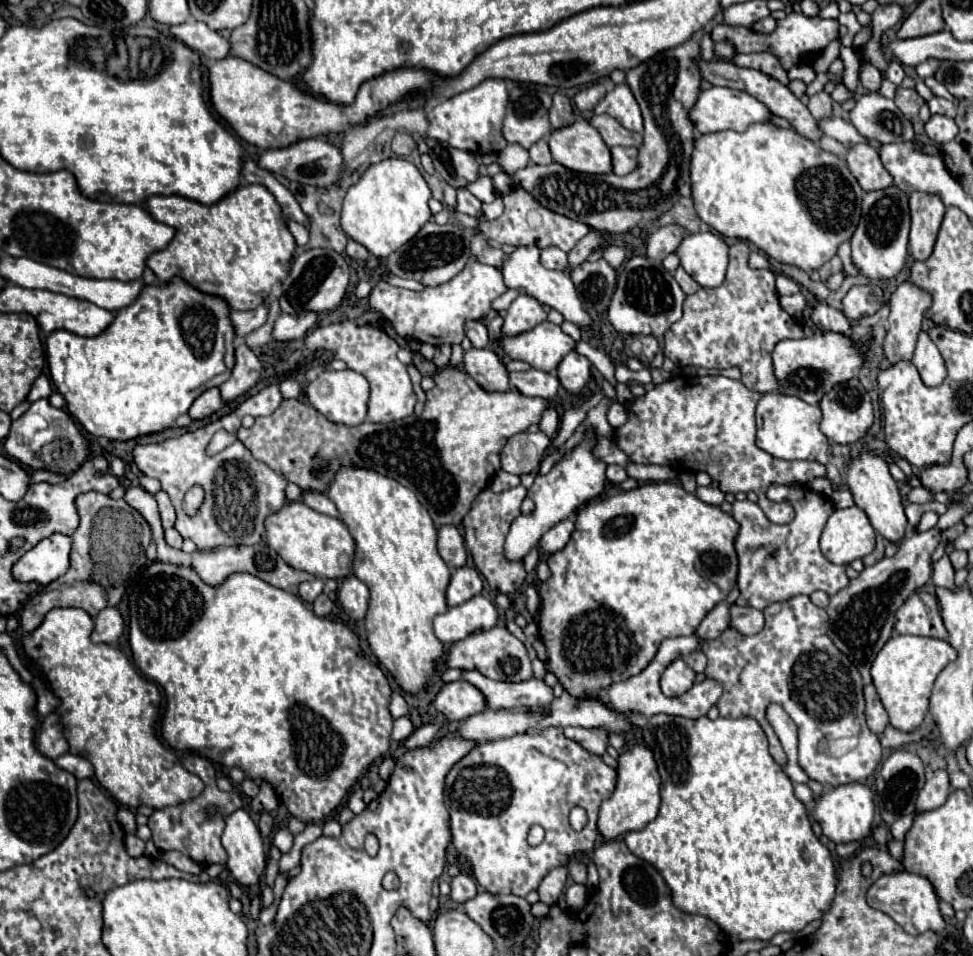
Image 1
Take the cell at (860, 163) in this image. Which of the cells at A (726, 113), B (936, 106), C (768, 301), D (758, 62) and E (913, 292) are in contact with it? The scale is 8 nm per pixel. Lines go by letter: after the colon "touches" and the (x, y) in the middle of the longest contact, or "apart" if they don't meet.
A: apart
B: apart
C: apart
D: apart
E: apart

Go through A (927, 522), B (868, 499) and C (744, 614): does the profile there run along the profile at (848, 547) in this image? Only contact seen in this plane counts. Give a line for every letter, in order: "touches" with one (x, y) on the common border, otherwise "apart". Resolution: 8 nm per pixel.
A: apart
B: touches (867, 517)
C: apart

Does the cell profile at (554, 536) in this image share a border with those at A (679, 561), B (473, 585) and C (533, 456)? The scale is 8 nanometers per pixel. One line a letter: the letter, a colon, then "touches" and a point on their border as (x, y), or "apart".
A: touches (567, 542)
B: apart
C: apart

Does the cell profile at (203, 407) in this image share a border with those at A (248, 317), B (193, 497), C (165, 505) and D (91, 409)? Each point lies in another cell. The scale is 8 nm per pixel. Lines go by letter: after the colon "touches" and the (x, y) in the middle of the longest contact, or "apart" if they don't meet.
A: apart
B: apart
C: apart
D: touches (200, 395)

